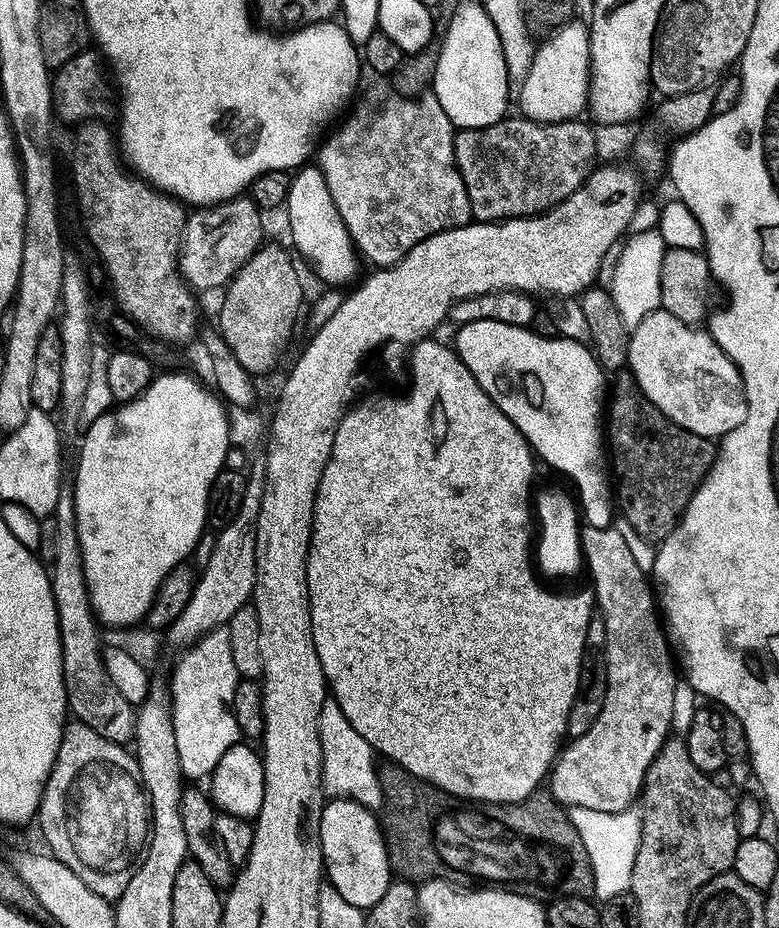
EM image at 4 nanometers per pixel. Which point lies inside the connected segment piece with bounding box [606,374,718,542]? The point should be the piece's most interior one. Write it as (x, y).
(658, 466)

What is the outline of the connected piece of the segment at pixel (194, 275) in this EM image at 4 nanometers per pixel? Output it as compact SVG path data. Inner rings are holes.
M233 198L225 200L222 204L200 206L189 211L182 229L180 259L178 261L184 283L200 294L210 291L211 288L223 289L228 281L236 275L236 271L260 249L261 244L265 243L264 220L260 216L263 216L261 209L257 208L250 198Z

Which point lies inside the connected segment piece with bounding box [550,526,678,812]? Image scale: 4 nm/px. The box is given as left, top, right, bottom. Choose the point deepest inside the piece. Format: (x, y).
(604, 769)

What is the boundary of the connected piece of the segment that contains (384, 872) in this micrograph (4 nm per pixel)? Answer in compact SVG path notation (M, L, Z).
M356 798L329 799L320 819L320 845L324 855L326 880L350 905L373 908L386 894L390 883L388 848L384 845L381 821Z

